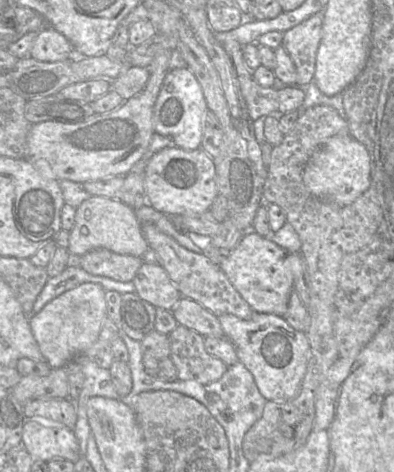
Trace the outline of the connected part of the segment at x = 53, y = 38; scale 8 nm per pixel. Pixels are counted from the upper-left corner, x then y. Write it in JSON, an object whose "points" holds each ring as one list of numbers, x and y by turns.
{"points":[[52,27,37,33,30,58,44,62,58,62,72,59,74,49,69,40]]}

